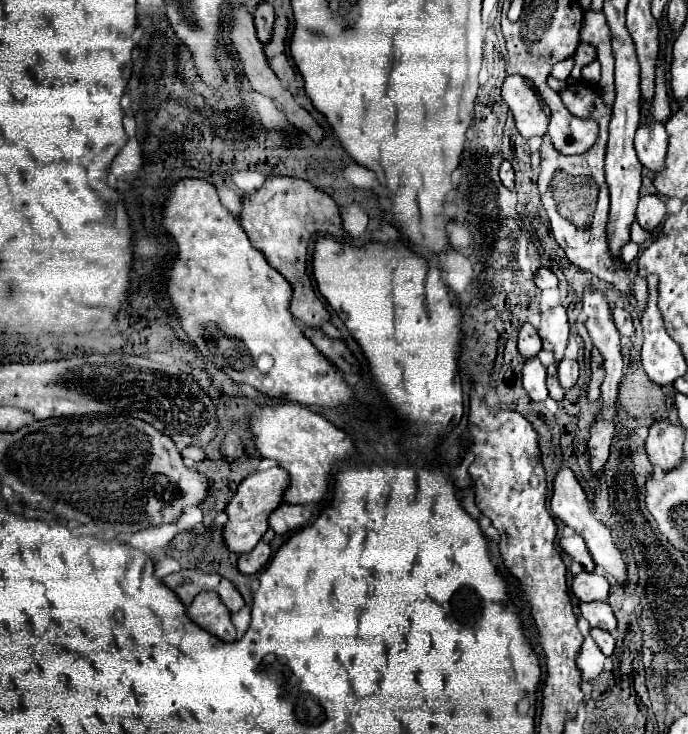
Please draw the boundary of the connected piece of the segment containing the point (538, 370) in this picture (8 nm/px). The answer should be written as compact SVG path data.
M527 359L523 367L523 387L533 401L545 401L549 397L549 391L545 387L545 371L547 369L539 359Z

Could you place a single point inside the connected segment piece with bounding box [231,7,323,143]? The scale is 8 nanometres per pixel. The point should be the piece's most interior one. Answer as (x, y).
(250, 50)

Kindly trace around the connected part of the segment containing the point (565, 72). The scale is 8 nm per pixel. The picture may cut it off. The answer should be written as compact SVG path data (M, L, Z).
M567 57L565 61L559 61L559 63L553 67L551 75L553 75L553 77L557 77L557 79L563 79L563 81L565 81L565 79L571 75L573 65L575 65L573 57Z

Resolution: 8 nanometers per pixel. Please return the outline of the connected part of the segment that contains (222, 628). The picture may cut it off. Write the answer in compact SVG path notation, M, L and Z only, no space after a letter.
M203 591L201 595L195 595L191 605L187 605L187 615L193 623L197 623L201 629L209 631L211 635L223 639L223 641L235 641L235 627L231 623L229 609L213 595L213 591Z

